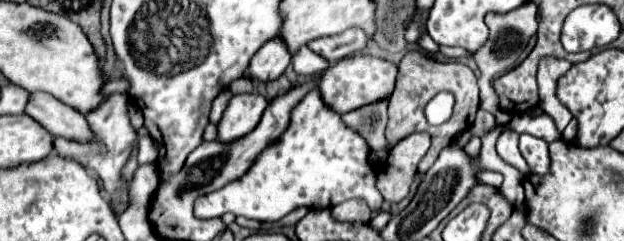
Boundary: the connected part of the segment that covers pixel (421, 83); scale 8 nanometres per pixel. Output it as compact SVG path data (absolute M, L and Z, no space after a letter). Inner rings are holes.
M419 50L407 52L403 56L403 60L399 62L399 80L395 82L395 92L389 98L389 124L387 124L387 148L385 150L373 150L371 152L371 160L375 160L375 164L387 162L389 150L403 140L405 136L419 132L419 130L427 130L433 138L431 147L427 154L421 160L417 168L417 174L425 174L433 165L439 152L449 146L457 134L461 134L463 130L467 130L477 114L479 108L479 88L477 88L477 76L473 74L473 70L461 62L437 62L425 54L421 54ZM441 90L447 90L455 96L455 106L453 106L453 114L451 118L441 124L441 126L429 126L425 120L425 106L427 102L439 94Z

